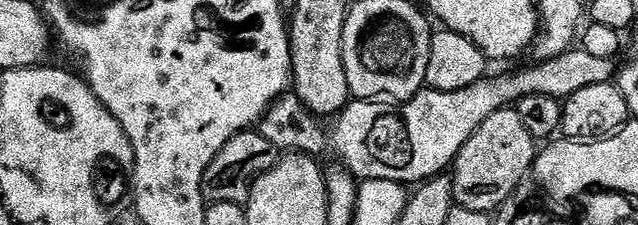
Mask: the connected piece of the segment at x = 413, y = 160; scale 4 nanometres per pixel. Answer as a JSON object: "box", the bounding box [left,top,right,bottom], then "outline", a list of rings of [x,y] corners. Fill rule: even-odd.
{"box":[257,47,617,183],"outline":[[[573,47],[561,55],[548,61],[535,61],[528,69],[515,69],[512,73],[499,73],[496,77],[485,75],[477,83],[463,85],[459,89],[437,89],[424,87],[408,101],[402,102],[398,107],[382,100],[360,101],[352,99],[340,113],[336,113],[330,122],[331,133],[326,129],[324,122],[314,113],[307,110],[296,97],[294,92],[288,91],[269,106],[263,120],[257,126],[257,132],[265,135],[269,143],[273,143],[284,154],[306,153],[308,157],[322,158],[322,153],[332,149],[340,166],[346,169],[352,177],[360,182],[365,180],[393,180],[402,183],[426,183],[432,177],[446,174],[454,166],[455,157],[469,143],[473,131],[493,115],[498,109],[509,109],[519,104],[521,99],[529,95],[549,95],[566,99],[577,95],[581,87],[597,87],[609,85],[616,80],[617,65],[612,59],[600,59],[598,55],[589,55],[581,47]]]}

